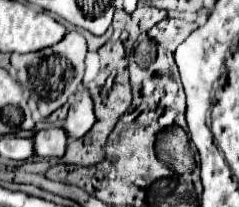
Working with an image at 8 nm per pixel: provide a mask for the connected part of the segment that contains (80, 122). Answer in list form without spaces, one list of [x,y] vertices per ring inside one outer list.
[[[82,87],[72,97],[72,105],[70,105],[64,127],[68,131],[68,137],[82,137],[82,135],[86,135],[86,131],[92,129],[94,123],[96,123],[94,101],[92,101],[90,91],[86,87]]]

